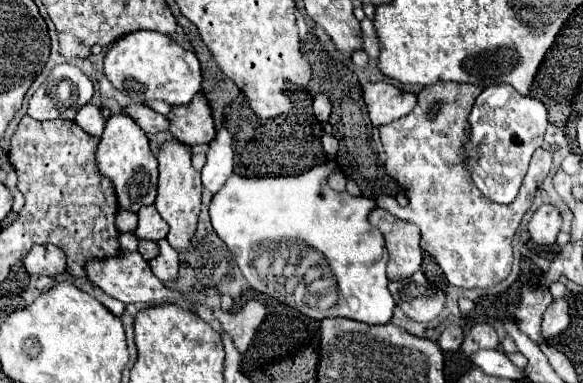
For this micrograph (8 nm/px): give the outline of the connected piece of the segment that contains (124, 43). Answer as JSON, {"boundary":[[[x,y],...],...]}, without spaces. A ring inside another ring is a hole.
{"boundary":[[[137,30],[119,38],[105,56],[105,76],[137,104],[163,100],[171,106],[183,106],[201,92],[201,66],[197,56],[159,32]]]}

